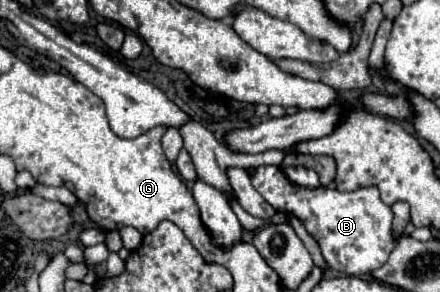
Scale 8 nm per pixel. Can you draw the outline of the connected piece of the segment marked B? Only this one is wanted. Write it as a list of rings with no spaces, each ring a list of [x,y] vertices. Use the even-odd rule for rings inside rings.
[[[278,166],[254,168],[252,186],[274,210],[292,214],[306,226],[332,270],[348,276],[366,276],[370,270],[382,266],[388,260],[390,250],[394,250],[392,210],[380,200],[380,192],[374,186],[356,192],[338,192],[328,186],[302,188],[292,184]]]

